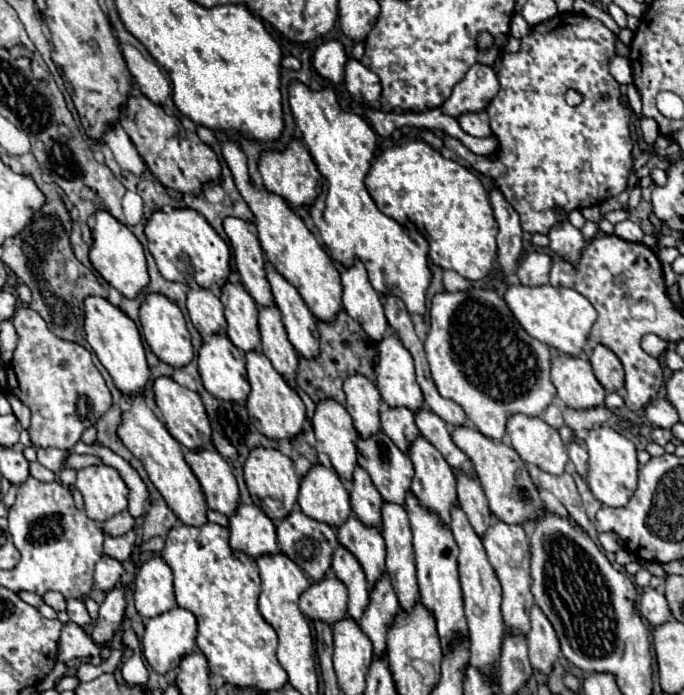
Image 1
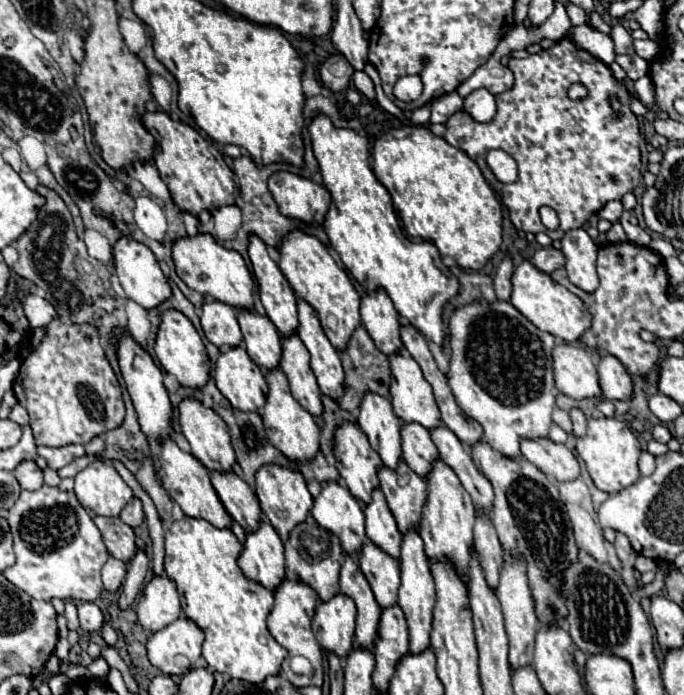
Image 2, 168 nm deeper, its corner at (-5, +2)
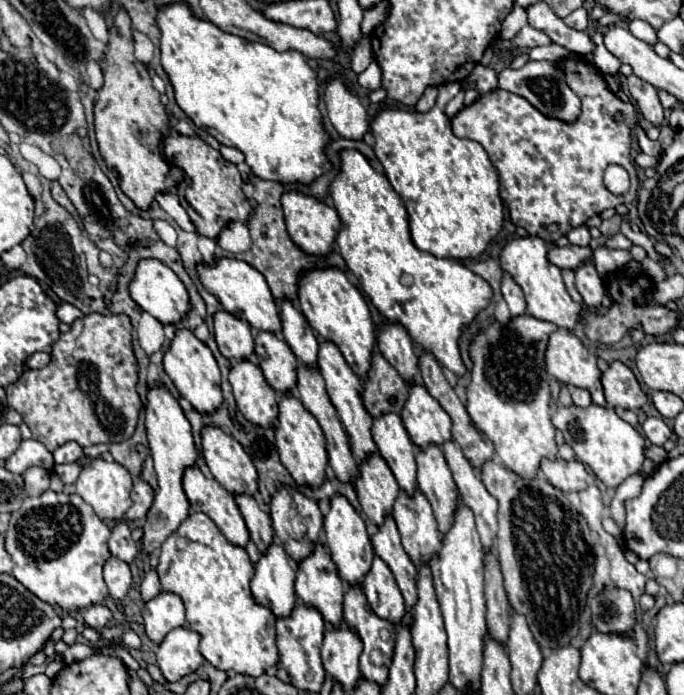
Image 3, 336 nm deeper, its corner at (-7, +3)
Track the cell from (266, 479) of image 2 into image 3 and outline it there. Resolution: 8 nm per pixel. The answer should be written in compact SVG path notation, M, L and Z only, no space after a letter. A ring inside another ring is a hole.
M282 485L272 495L270 509L272 509L270 511L270 517L272 517L274 533L280 537L280 543L286 549L286 553L296 563L300 559L308 557L308 553L312 553L312 545L318 541L318 535L320 535L320 529L322 529L322 513L318 509L318 503L312 501L310 497L306 497L304 493L300 493L298 489L288 487L288 485Z

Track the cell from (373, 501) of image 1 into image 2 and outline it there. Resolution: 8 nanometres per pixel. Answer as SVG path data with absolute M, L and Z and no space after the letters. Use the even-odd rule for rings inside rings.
M374 490L372 502L364 510L366 516L366 534L380 548L386 550L392 558L398 560L398 546L402 544L402 534L398 532L396 520L386 504L382 490Z

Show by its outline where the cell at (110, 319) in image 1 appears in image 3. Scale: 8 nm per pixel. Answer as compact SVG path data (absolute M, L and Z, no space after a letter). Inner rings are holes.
M164 385L148 387L146 391L146 435L154 459L154 469L158 475L158 491L154 495L154 503L146 515L144 523L144 537L142 537L142 553L150 555L154 549L158 549L166 537L178 529L178 525L188 517L190 503L186 499L186 493L182 489L182 471L196 463L196 445L192 439L192 427L178 405L178 401L172 397L172 393Z

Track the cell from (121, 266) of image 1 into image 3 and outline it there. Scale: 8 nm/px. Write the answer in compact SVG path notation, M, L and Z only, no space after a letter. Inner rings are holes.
M140 259L134 271L134 277L130 281L130 297L150 315L154 315L160 323L178 323L190 309L188 293L182 281L176 277L176 273L166 267L158 259Z

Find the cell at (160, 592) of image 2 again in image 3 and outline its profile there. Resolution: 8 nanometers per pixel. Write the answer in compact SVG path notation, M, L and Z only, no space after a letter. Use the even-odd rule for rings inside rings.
M160 591L154 599L146 601L142 617L144 617L146 635L154 643L160 643L172 629L186 625L184 603L180 595L170 591Z

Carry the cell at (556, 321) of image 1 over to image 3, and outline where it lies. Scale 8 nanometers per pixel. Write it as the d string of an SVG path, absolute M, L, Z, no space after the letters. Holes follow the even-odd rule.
M526 237L526 239L514 239L510 241L500 255L500 265L506 273L510 273L514 277L514 281L522 287L524 297L526 297L526 313L532 315L534 319L540 321L548 321L554 323L562 329L572 331L578 323L578 313L580 313L580 305L576 305L572 301L572 297L566 291L566 285L562 281L560 269L552 263L548 263L546 253L552 245L546 243L540 237Z

